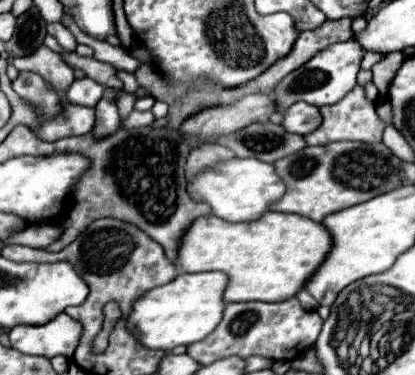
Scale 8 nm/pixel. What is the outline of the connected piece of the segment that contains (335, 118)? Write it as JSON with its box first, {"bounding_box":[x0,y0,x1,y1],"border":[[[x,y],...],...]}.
{"bounding_box":[304,86,386,146],"border":[[[356,86],[350,94],[346,94],[346,98],[342,98],[338,104],[332,106],[320,106],[320,114],[322,114],[322,124],[318,130],[310,132],[304,136],[304,142],[308,146],[324,146],[330,142],[338,142],[338,140],[350,140],[350,142],[366,142],[366,144],[374,144],[382,140],[382,130],[386,128],[384,122],[380,122],[380,118],[376,116],[376,106],[372,102],[368,102],[364,98],[364,88]]]}

